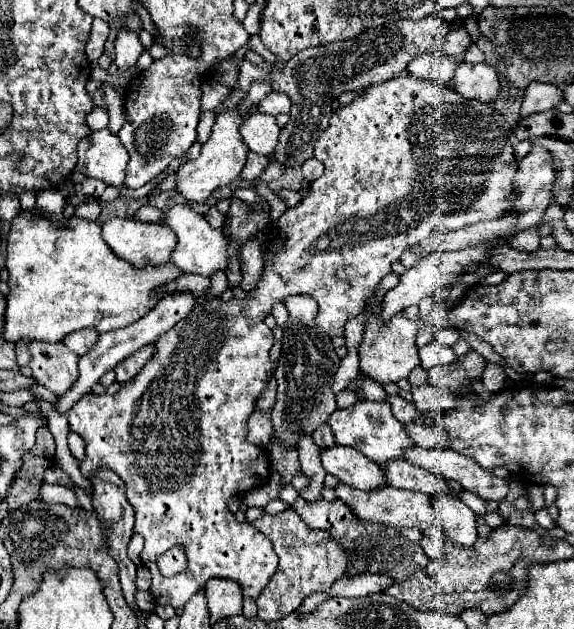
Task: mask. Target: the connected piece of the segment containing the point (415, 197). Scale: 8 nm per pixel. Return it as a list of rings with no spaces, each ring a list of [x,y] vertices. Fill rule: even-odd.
[[[395,77],[389,79],[381,85],[371,85],[365,89],[365,93],[355,99],[351,105],[341,107],[329,121],[329,127],[325,129],[325,133],[317,139],[315,143],[315,157],[319,161],[323,161],[325,165],[325,173],[311,183],[311,191],[309,197],[305,197],[299,205],[295,205],[293,209],[289,209],[275,225],[275,233],[283,235],[283,247],[275,253],[273,261],[263,269],[263,277],[257,283],[257,289],[247,295],[245,301],[237,301],[231,299],[229,303],[223,303],[221,299],[215,301],[205,301],[199,303],[183,321],[179,321],[179,325],[175,325],[171,331],[167,331],[157,343],[157,351],[151,357],[151,361],[147,361],[147,365],[127,383],[121,385],[121,389],[115,395],[103,393],[103,395],[95,395],[95,393],[87,393],[87,397],[81,397],[67,413],[69,419],[69,429],[79,433],[85,441],[85,459],[81,461],[79,469],[81,475],[91,479],[97,475],[99,469],[109,469],[113,471],[127,489],[127,501],[131,503],[131,507],[135,509],[135,525],[133,531],[139,533],[145,539],[145,547],[141,553],[143,563],[149,567],[151,575],[153,575],[153,583],[151,583],[151,595],[155,599],[155,603],[159,605],[171,605],[175,609],[183,609],[185,603],[203,589],[203,585],[211,579],[211,577],[223,577],[223,579],[233,579],[241,585],[243,589],[243,597],[249,599],[257,599],[259,593],[263,591],[263,587],[269,583],[269,579],[273,577],[275,569],[277,569],[277,553],[271,545],[271,541],[259,533],[257,529],[253,529],[253,525],[248,522],[239,523],[235,516],[229,511],[227,501],[239,493],[247,493],[253,487],[263,485],[263,481],[267,481],[269,477],[269,463],[267,463],[267,453],[265,449],[261,449],[259,445],[251,445],[247,441],[247,415],[251,415],[255,411],[255,401],[257,397],[263,393],[263,389],[267,387],[273,371],[275,371],[275,363],[269,357],[269,349],[273,347],[273,333],[271,329],[263,323],[265,315],[269,315],[273,303],[283,303],[287,297],[291,295],[311,295],[317,303],[319,303],[319,315],[317,315],[317,325],[321,325],[321,329],[329,335],[329,337],[343,337],[345,335],[345,323],[351,317],[357,317],[359,313],[365,311],[367,301],[371,299],[373,291],[377,289],[379,281],[383,279],[383,275],[391,273],[391,263],[395,259],[401,257],[401,253],[423,241],[425,237],[429,237],[433,231],[451,231],[451,229],[459,229],[477,221],[491,221],[491,219],[501,219],[507,215],[507,207],[515,201],[515,195],[511,193],[511,179],[517,173],[517,159],[513,155],[513,131],[511,127],[505,123],[505,119],[493,111],[489,105],[479,103],[479,101],[467,101],[463,99],[457,91],[449,89],[449,87],[439,87],[437,83],[431,81],[423,81],[417,77]],[[175,545],[183,545],[185,547],[185,555],[187,555],[187,567],[173,575],[173,577],[165,577],[159,573],[157,569],[157,557],[161,557],[165,551],[169,551]]]

